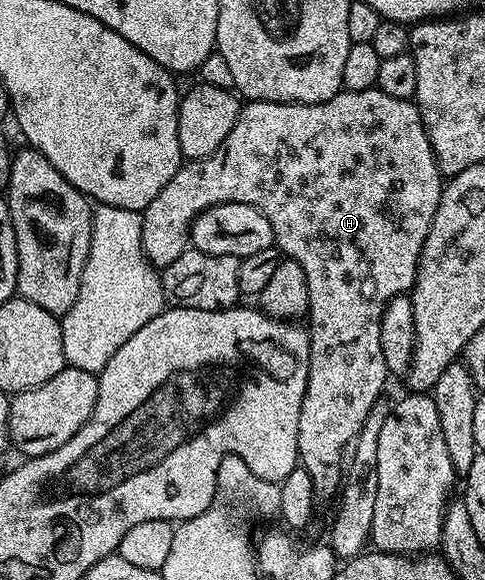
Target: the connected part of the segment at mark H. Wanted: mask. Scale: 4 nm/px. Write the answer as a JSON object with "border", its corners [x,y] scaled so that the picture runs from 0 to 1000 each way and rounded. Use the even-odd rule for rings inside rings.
{"border":[[[771,150],[744,159],[703,155],[689,169],[662,179],[575,179],[555,172],[522,172],[505,178],[495,188],[495,200],[482,210],[482,224],[466,231],[466,245],[414,276],[390,276],[373,281],[359,307],[334,321],[334,329],[309,355],[293,367],[293,431],[313,460],[334,466],[367,445],[367,438],[386,434],[392,426],[396,386],[412,367],[452,352],[505,352],[528,359],[557,383],[561,412],[567,426],[592,447],[614,452],[623,466],[631,466],[631,493],[639,507],[635,536],[631,540],[635,581],[639,583],[639,645],[631,659],[631,679],[623,686],[623,714],[614,714],[614,776],[619,778],[616,805],[639,817],[643,852],[654,864],[676,862],[695,853],[705,840],[713,812],[713,786],[701,778],[740,752],[763,707],[786,688],[792,660],[804,653],[796,622],[788,619],[788,583],[784,581],[784,550],[796,528],[814,510],[847,505],[849,488],[858,483],[862,452],[870,438],[870,424],[878,417],[878,403],[887,403],[887,383],[895,383],[895,369],[903,362],[903,348],[915,333],[918,305],[907,300],[907,288],[895,272],[895,259],[887,252],[887,238],[874,222],[874,212],[849,172],[804,169],[786,152]]]}

